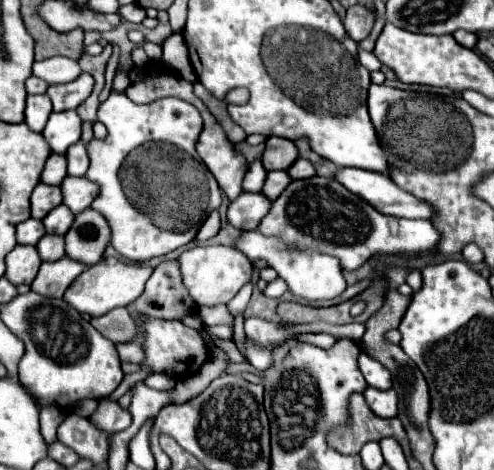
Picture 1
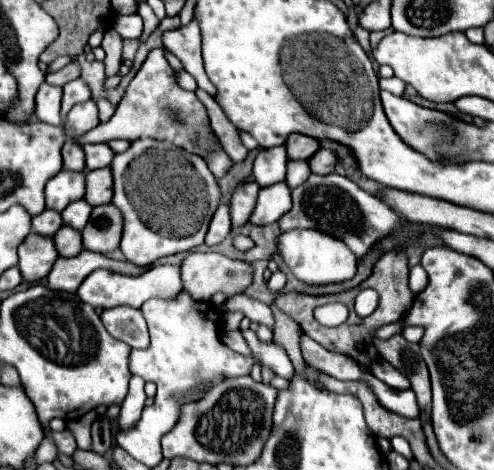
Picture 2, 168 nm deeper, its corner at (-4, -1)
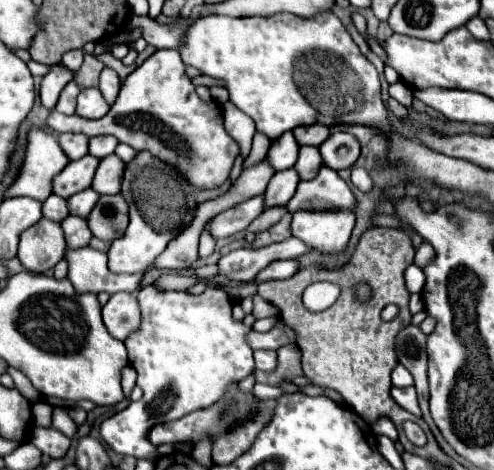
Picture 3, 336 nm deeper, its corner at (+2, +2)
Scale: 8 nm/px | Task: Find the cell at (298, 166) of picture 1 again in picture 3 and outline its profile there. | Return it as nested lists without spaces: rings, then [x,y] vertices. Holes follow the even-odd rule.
[[[332,133],[318,149],[324,165],[336,171],[350,169],[360,155],[360,143],[350,133]]]

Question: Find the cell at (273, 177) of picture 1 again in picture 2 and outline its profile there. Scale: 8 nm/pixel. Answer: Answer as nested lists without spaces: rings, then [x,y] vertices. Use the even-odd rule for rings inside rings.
[[[290,160],[288,162],[288,174],[286,174],[286,184],[290,188],[296,188],[300,184],[304,184],[310,176],[310,166],[308,160]]]

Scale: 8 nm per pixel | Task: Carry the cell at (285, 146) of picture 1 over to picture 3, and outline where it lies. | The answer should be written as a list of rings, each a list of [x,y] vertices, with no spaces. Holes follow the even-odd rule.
[[[310,125],[310,127],[296,127],[292,129],[294,133],[294,139],[296,143],[302,147],[302,145],[312,145],[312,147],[318,147],[326,141],[326,137],[330,135],[328,127],[324,125]]]

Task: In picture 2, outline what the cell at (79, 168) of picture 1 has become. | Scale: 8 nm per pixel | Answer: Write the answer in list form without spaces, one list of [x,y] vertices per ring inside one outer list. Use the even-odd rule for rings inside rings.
[[[86,144],[84,152],[86,152],[86,168],[88,170],[110,166],[110,160],[114,158],[114,152],[110,150],[108,144]]]

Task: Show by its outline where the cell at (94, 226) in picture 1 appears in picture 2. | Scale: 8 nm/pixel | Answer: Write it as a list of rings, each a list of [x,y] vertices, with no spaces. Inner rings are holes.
[[[102,204],[92,210],[92,216],[82,230],[84,248],[92,252],[112,252],[118,248],[122,238],[122,212],[114,204]]]

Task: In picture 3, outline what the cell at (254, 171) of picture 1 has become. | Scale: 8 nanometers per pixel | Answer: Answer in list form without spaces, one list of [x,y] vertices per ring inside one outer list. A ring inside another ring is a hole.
[[[284,133],[282,137],[278,137],[276,141],[272,141],[268,153],[266,153],[266,161],[274,171],[284,171],[290,169],[296,163],[296,153],[298,153],[298,145],[296,139],[292,137],[292,133]]]

